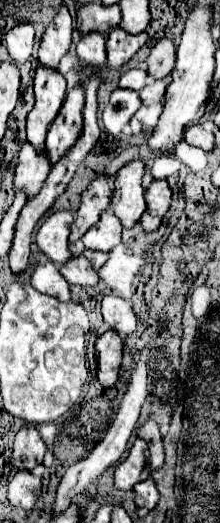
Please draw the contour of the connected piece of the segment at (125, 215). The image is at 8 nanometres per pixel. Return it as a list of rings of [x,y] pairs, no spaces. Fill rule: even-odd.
[[[141,159],[125,163],[115,175],[111,209],[121,219],[123,227],[133,227],[145,211],[143,185],[141,185],[143,175],[145,175],[145,163]]]

